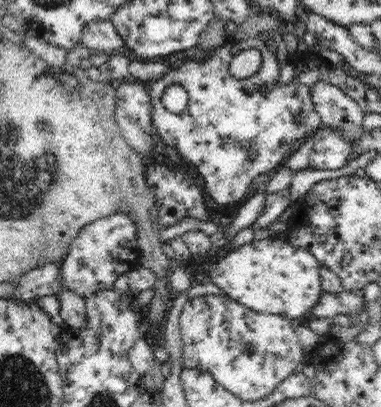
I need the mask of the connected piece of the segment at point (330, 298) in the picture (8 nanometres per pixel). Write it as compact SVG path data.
M361 290L340 291L337 293L323 291L318 302L310 308L315 318L336 317L338 314L359 314L364 308L364 294Z

